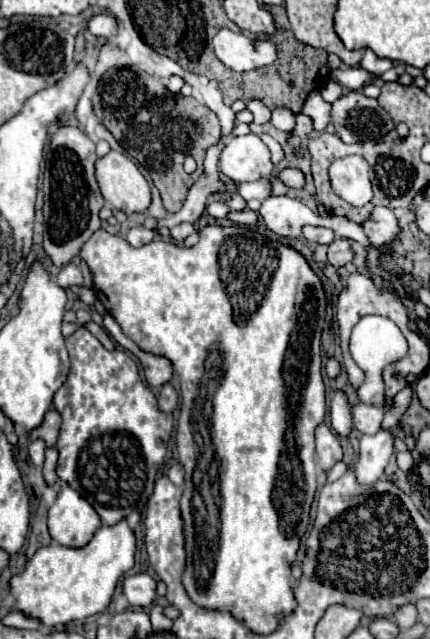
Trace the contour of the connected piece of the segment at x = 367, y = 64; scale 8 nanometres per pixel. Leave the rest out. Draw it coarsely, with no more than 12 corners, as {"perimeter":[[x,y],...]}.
{"perimeter":[[369,48],[363,50],[361,68],[381,78],[393,66],[391,60],[375,56]]}

